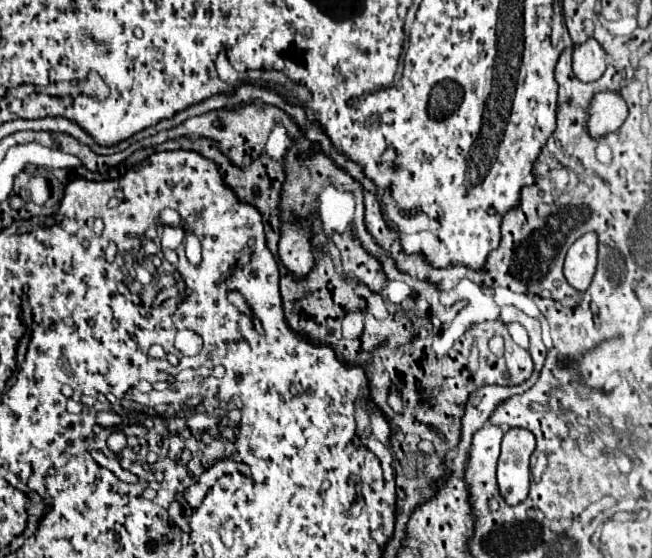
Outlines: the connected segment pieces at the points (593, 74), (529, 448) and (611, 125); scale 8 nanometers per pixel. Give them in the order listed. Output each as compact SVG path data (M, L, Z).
M588 39L584 45L574 47L574 73L576 73L576 77L584 83L600 79L606 69L604 57L606 57L604 49L594 39Z
M512 427L504 433L502 453L498 459L498 489L508 505L518 505L530 491L530 455L534 453L536 437L528 429Z
M616 91L598 93L590 105L588 131L594 139L600 139L606 133L616 131L624 123L626 115L628 115L628 109L626 109L626 103L620 97L620 93L616 93Z

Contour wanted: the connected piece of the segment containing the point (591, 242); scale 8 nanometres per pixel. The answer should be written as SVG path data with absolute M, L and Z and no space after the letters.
M594 231L584 233L568 249L566 263L564 263L564 275L574 289L578 291L588 289L594 277L594 271L596 271L596 253L598 253L598 237Z

